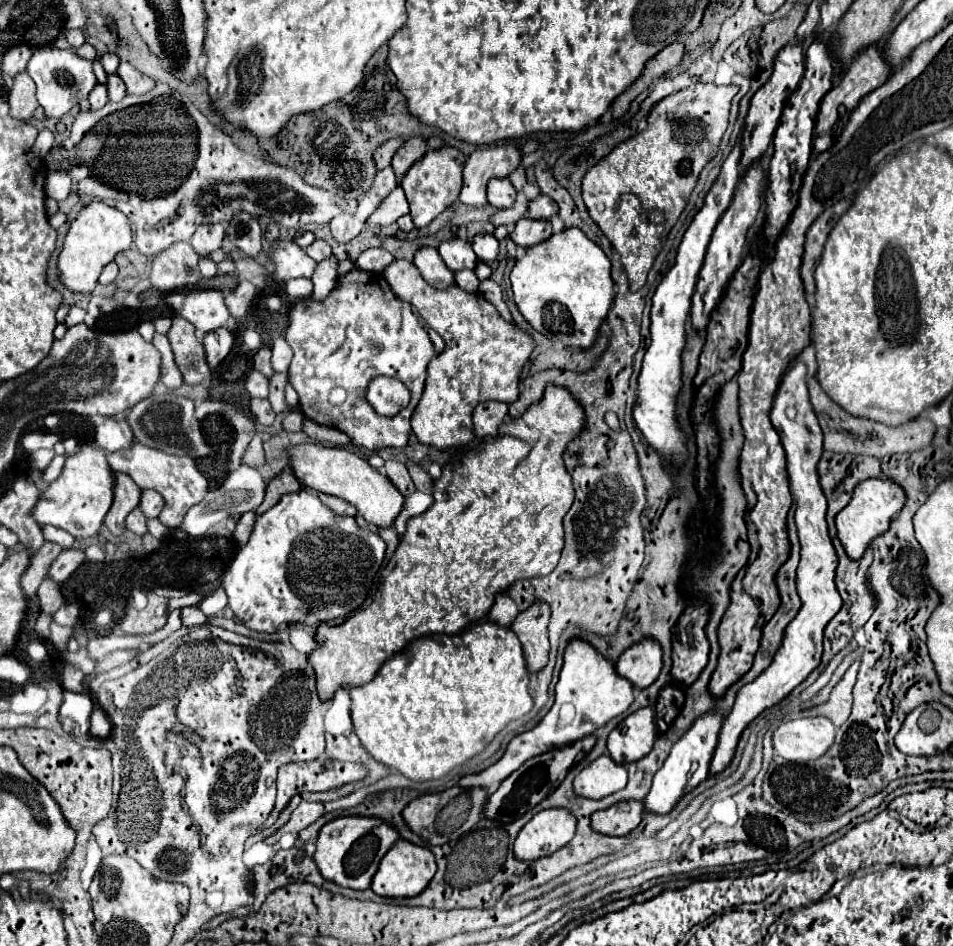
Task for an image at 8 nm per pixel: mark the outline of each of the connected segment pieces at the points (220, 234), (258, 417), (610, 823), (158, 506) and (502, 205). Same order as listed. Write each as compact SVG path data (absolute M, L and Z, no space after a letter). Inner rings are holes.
M201 224L191 236L191 246L199 256L207 256L221 248L221 240L225 238L223 224Z
M253 398L251 400L251 412L255 416L255 422L259 422L263 426L271 426L275 422L275 416L277 416L267 398Z
M637 800L617 802L605 810L595 812L591 816L591 828L609 836L625 836L641 824L643 814L645 808Z
M143 490L139 508L143 510L143 514L147 518L157 518L159 512L163 510L163 506L165 506L165 502L163 502L163 498L161 498L159 492L155 492L155 490Z
M491 178L487 184L487 202L499 210L511 208L515 202L515 188L507 178Z

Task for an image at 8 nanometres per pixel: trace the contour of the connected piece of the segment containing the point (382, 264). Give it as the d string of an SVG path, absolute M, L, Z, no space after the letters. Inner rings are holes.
M382 247L371 248L363 253L354 261L354 267L367 272L381 273L394 261L394 257Z

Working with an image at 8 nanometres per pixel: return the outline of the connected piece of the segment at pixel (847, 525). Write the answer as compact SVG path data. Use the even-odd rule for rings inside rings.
M869 478L863 484L859 484L859 488L855 488L855 494L851 498L851 504L847 504L837 516L835 516L835 524L837 524L837 532L839 532L839 540L845 546L847 556L851 556L853 560L857 560L857 556L863 556L865 548L871 544L871 540L883 532L887 532L891 518L907 504L907 492L903 490L903 486L895 480L887 480L887 478Z

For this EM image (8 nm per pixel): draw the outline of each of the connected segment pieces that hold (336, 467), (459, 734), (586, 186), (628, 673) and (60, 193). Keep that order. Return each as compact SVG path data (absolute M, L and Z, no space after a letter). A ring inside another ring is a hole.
M297 444L289 446L285 452L289 458L289 466L293 468L293 474L303 488L347 500L357 508L365 522L375 524L379 528L387 528L395 522L397 514L401 512L401 492L391 484L391 480L387 480L383 474L371 468L369 462L359 458L357 454L345 448L327 448L321 444Z
M481 622L455 636L429 636L427 652L425 636L415 638L409 642L409 648L389 658L371 682L351 688L353 728L361 744L377 762L395 768L415 782L437 780L483 752L495 734L533 708L527 686L529 672L515 632L495 622Z
M695 84L679 90L653 106L647 128L617 144L583 178L583 202L621 254L621 264L629 278L631 292L637 292L669 234L681 216L705 164L715 158L729 124L731 98L739 86Z
M643 638L627 648L617 660L619 676L631 680L637 688L653 684L663 668L663 650L655 638Z
M49 172L47 174L47 196L61 202L69 196L69 192L71 192L71 178L67 172Z

